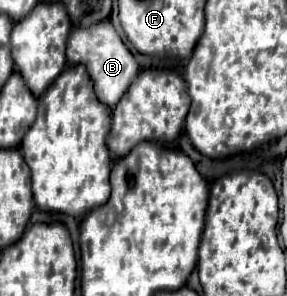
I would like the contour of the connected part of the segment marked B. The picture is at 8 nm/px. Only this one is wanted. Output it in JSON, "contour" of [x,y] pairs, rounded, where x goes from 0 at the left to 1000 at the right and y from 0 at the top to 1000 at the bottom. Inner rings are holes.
{"contour":[[[362,68],[362,74],[334,81],[334,88],[321,88],[321,95],[258,95],[244,108],[244,128],[237,128],[230,189],[237,189],[244,223],[265,223],[265,216],[300,223],[300,243],[307,243],[314,270],[328,277],[334,331],[355,351],[369,351],[376,365],[397,365],[411,351],[418,324],[446,304],[446,291],[460,284],[460,270],[488,243],[467,189],[432,155],[432,142],[404,115],[404,101],[383,81],[383,68]]]}

